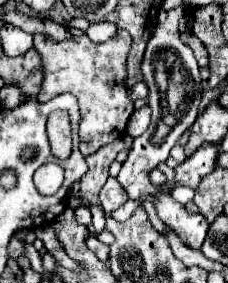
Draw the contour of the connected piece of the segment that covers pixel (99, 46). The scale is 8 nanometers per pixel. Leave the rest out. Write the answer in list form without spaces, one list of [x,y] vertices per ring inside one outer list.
[[[121,29],[117,31],[109,41],[105,43],[93,43],[89,37],[71,37],[65,41],[55,41],[47,35],[37,33],[35,35],[35,49],[39,51],[43,59],[43,71],[45,71],[45,81],[41,85],[41,91],[37,99],[49,101],[59,93],[73,93],[79,99],[81,107],[81,127],[79,127],[79,137],[81,137],[81,153],[93,155],[99,151],[103,145],[115,141],[125,133],[127,121],[133,113],[133,103],[127,97],[127,55],[131,49],[131,35]]]

